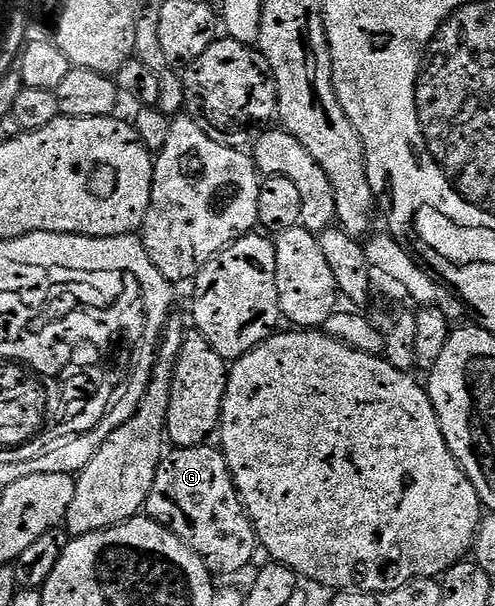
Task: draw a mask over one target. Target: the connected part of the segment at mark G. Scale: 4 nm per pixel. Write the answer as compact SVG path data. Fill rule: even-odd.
M206 443L190 449L174 448L166 452L157 468L155 483L151 483L144 512L164 529L170 529L181 541L186 541L205 560L210 574L237 573L240 569L248 570L251 566L251 555L255 555L255 547L259 544L257 532L253 530L249 512L245 510L245 504L237 493L225 454L220 448L213 446L212 449L211 446L212 444Z

